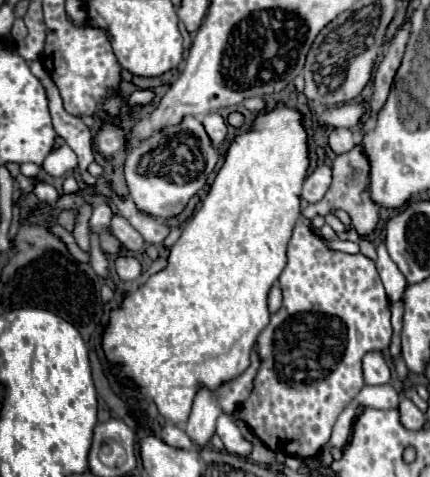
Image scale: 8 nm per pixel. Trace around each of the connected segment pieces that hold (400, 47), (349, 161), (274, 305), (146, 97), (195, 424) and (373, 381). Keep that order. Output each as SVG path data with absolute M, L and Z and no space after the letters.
M406 23L396 35L394 39L388 43L388 49L382 57L382 63L378 65L378 71L376 71L376 79L374 79L374 95L370 99L370 111L372 111L372 117L382 109L382 105L386 103L386 97L388 97L388 91L390 91L390 85L392 85L392 79L400 67L400 61L402 61L402 55L404 55L404 47L408 43L408 33L410 33L410 25Z
M356 145L350 153L338 155L334 159L334 163L332 163L332 183L330 183L328 193L324 195L322 201L302 209L302 217L312 219L316 215L328 215L330 209L344 209L352 217L352 225L354 225L356 233L360 237L368 237L370 233L374 233L374 229L378 225L378 207L370 199L368 183L370 183L370 165L368 165L368 159L364 157L362 149L360 149L360 145Z
M274 283L274 287L270 289L270 295L268 295L268 307L270 307L270 313L276 313L282 305L282 291L280 291L280 285Z
M136 89L130 97L128 97L128 105L130 107L138 107L138 105L150 105L154 101L154 91L152 89Z
M202 387L194 399L190 419L184 425L184 431L194 445L204 447L210 443L212 435L216 433L216 419L220 413L222 409L216 397L212 397L212 393L206 387Z
M370 351L362 357L362 373L366 385L384 385L390 381L390 367L382 351Z

